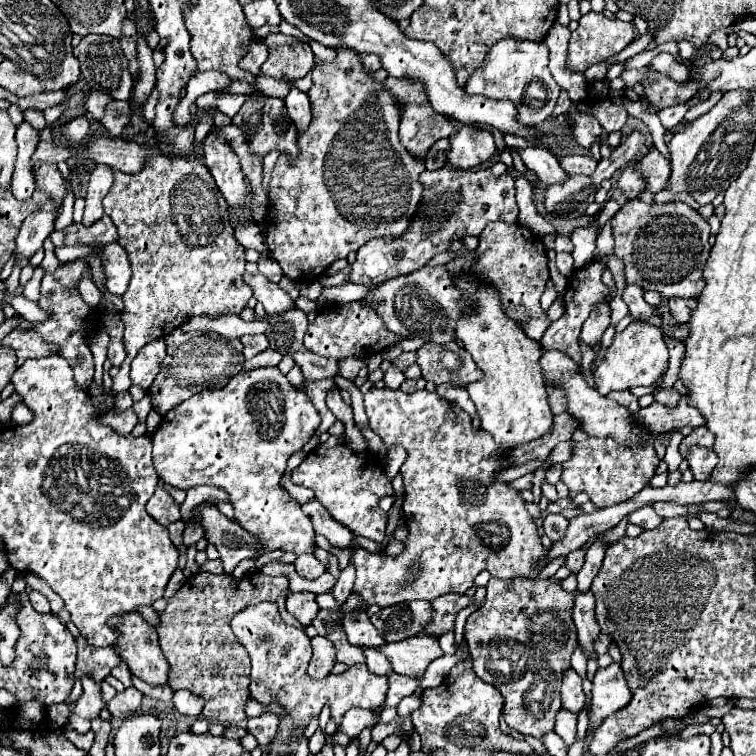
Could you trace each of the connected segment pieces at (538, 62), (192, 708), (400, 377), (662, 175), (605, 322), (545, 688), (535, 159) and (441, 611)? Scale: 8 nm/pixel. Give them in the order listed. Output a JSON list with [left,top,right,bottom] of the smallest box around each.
[[465,38,561,126],[173,690,203,716],[385,366,405,390],[639,146,671,194],[581,302,611,348],[465,578,577,738],[515,148,567,186],[419,594,475,636]]

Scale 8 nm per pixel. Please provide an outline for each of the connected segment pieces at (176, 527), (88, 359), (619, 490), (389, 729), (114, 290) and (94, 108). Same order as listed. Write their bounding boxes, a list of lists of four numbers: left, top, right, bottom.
[[167,520,185,554],[17,260,95,390],[561,438,659,508],[371,718,399,742],[101,242,131,296],[83,92,111,120]]

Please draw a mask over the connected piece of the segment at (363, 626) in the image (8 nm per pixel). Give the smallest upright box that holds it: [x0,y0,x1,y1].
[341,594,385,648]

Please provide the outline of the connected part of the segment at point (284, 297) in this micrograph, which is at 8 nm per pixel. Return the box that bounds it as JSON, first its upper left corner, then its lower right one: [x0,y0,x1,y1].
[243,272,295,314]

